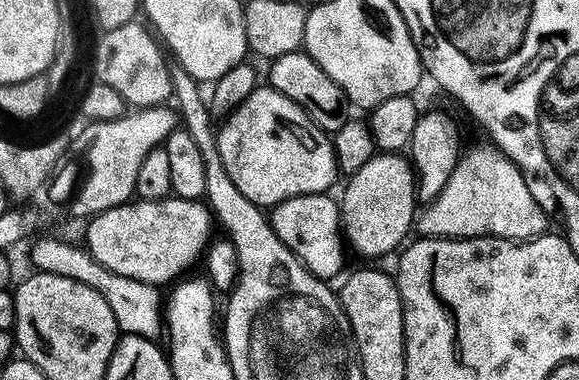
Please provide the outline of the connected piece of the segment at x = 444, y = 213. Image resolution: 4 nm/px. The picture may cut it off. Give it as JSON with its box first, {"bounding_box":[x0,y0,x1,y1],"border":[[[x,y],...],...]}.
{"bounding_box":[415,148,551,241],"border":[[[487,148],[468,151],[458,162],[443,192],[420,213],[415,224],[420,237],[533,241],[550,231],[551,219],[531,195],[522,172],[500,151]]]}

